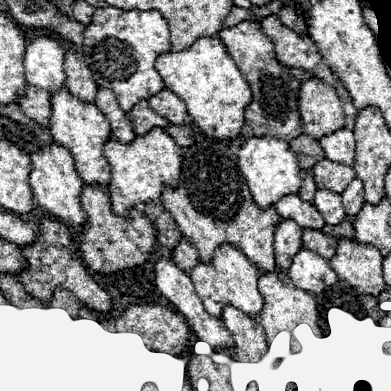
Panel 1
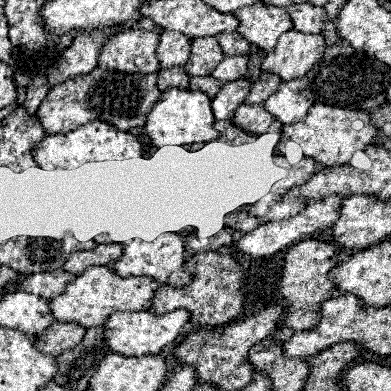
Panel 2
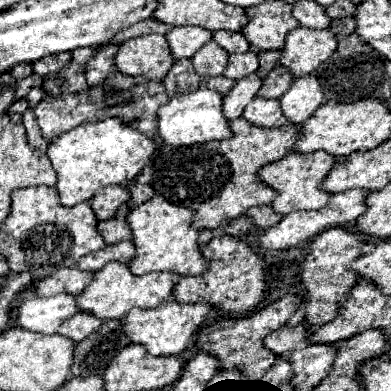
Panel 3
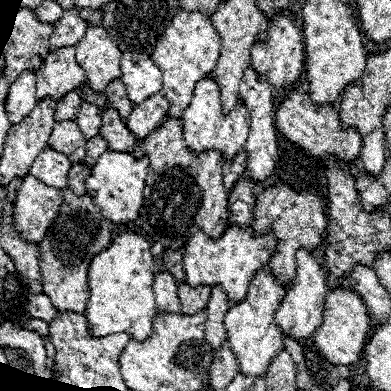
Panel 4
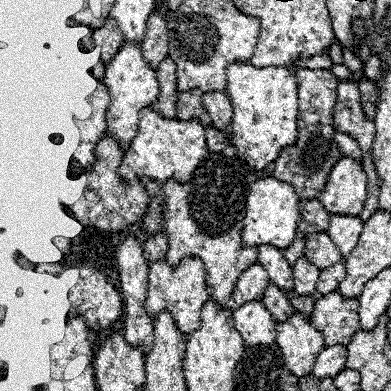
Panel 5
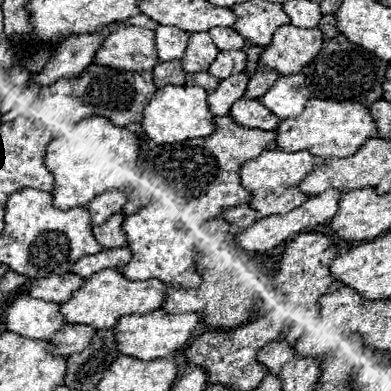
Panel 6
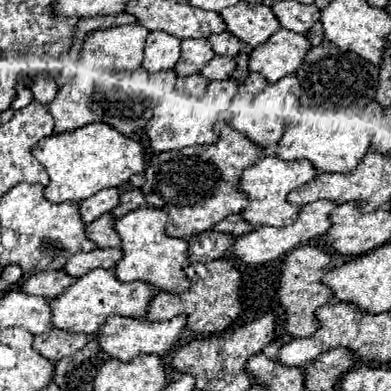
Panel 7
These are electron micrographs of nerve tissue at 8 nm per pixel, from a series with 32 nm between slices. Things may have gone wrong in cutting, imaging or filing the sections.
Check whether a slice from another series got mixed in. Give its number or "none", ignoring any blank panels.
none

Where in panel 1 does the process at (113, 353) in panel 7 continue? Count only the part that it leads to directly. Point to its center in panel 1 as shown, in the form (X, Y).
(56, 190)

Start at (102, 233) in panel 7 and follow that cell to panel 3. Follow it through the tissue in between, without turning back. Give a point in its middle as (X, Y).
(116, 230)

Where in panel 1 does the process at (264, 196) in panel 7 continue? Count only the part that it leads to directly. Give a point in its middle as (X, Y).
(230, 281)

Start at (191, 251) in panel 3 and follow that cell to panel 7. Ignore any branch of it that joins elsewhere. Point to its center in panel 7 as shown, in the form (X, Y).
(150, 255)

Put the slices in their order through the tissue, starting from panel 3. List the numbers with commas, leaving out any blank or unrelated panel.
3, 5, 1, 6, 2, 4, 7

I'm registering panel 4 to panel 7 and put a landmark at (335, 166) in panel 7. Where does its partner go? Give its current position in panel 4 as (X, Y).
(213, 61)

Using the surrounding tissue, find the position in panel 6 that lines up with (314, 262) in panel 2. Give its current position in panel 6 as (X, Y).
(308, 258)

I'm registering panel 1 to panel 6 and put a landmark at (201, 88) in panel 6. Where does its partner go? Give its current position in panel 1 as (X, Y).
(299, 184)

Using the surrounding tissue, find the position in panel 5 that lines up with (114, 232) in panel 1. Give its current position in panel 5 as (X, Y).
(107, 184)

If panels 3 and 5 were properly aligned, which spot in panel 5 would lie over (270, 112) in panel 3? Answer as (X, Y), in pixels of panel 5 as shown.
(251, 293)

